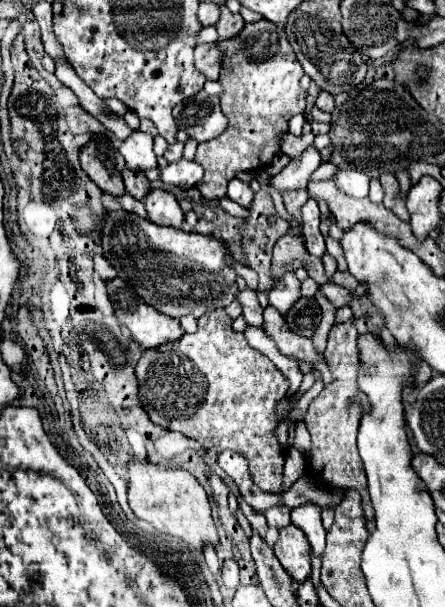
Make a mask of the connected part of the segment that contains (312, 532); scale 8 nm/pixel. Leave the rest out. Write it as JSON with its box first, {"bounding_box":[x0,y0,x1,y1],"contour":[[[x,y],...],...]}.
{"bounding_box":[292,502,326,556],"contour":[[[312,502],[302,504],[292,510],[292,524],[296,524],[298,528],[304,530],[314,554],[318,554],[318,556],[322,556],[324,546],[326,546],[326,530],[322,526],[320,512],[322,512],[322,508]]]}

